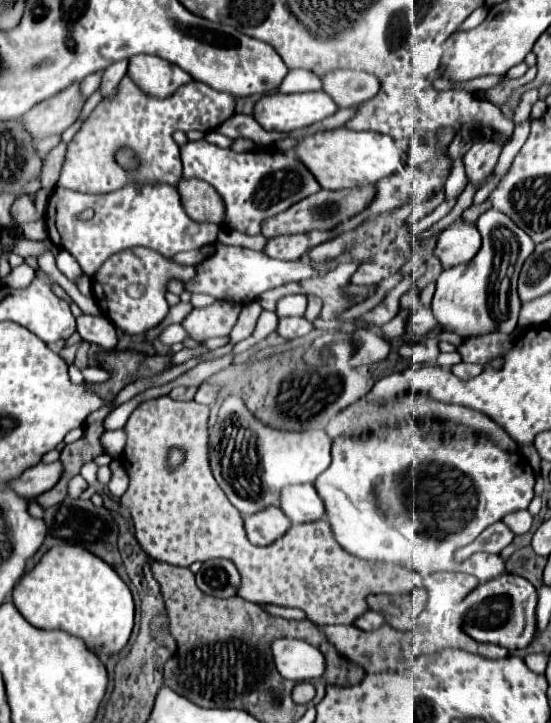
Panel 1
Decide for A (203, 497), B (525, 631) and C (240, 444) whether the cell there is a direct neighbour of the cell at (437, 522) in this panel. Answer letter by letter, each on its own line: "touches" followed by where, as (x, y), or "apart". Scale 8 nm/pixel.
A: touches (340, 544)
B: touches (493, 578)
C: touches (328, 465)

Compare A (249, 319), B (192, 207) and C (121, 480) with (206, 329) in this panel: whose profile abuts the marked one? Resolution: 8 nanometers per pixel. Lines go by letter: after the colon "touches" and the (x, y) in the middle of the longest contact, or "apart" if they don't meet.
A: touches (236, 320)
B: apart
C: apart

